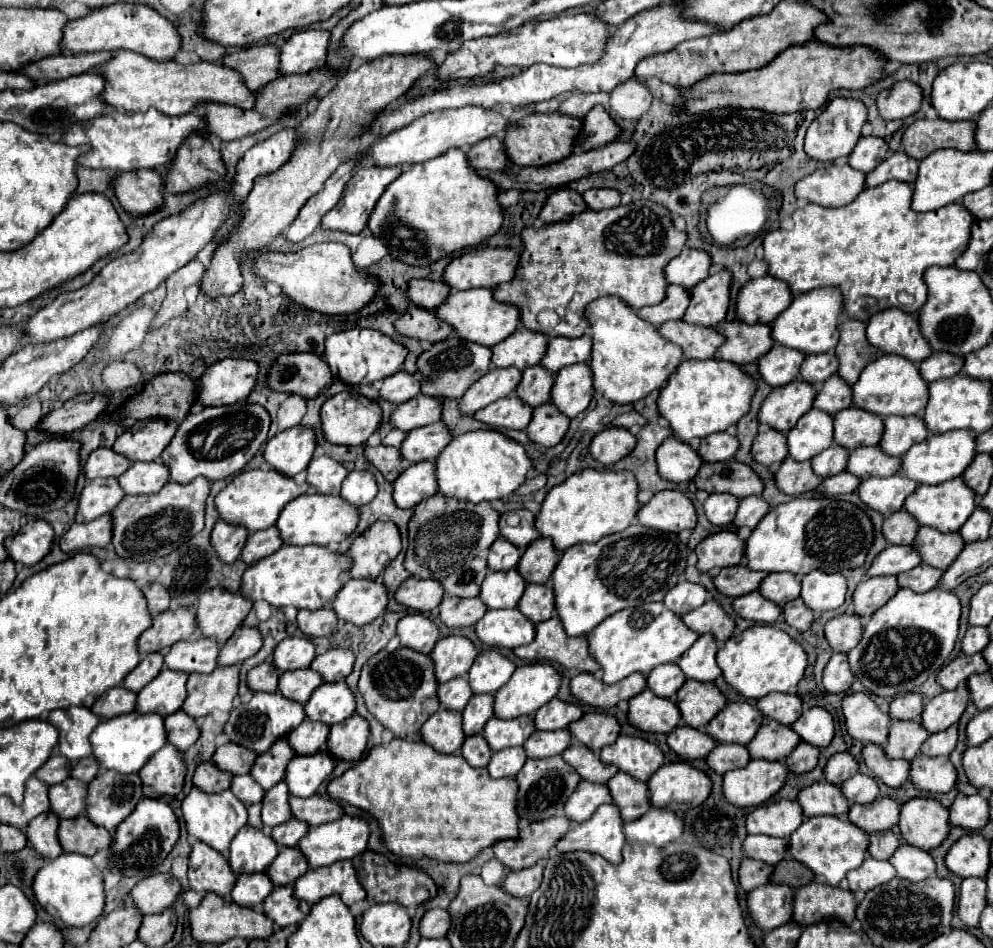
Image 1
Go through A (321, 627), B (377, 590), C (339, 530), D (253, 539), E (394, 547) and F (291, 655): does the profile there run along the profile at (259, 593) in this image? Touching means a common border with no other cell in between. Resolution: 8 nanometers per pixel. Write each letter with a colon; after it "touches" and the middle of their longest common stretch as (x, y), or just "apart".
A: touches (313, 610)
B: touches (337, 591)
C: touches (304, 545)
D: touches (265, 556)
E: touches (350, 562)
F: apart

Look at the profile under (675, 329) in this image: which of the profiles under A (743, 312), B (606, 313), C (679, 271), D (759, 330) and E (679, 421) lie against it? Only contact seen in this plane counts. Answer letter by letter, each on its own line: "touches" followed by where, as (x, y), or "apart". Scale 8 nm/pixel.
A: apart
B: touches (670, 342)
C: apart
D: touches (724, 340)
E: touches (699, 359)

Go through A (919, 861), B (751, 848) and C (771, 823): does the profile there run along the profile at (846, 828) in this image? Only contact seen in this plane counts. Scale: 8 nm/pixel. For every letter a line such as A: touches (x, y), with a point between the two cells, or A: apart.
A: apart
B: touches (787, 847)
C: touches (796, 828)

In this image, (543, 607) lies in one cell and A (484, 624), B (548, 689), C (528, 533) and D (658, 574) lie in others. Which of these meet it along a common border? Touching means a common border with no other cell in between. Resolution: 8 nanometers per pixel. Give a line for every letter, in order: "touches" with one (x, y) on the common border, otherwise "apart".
A: touches (525, 616)
B: apart
C: apart
D: touches (552, 598)

